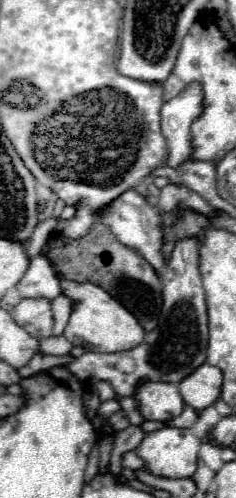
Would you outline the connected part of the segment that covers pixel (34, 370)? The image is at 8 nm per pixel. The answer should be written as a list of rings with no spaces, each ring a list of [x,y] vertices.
[[[37,353],[25,367],[21,367],[17,373],[21,377],[31,377],[31,375],[37,375],[41,371],[47,371],[55,365],[67,365],[71,361],[71,357],[51,357],[51,355],[43,355],[43,353]]]

